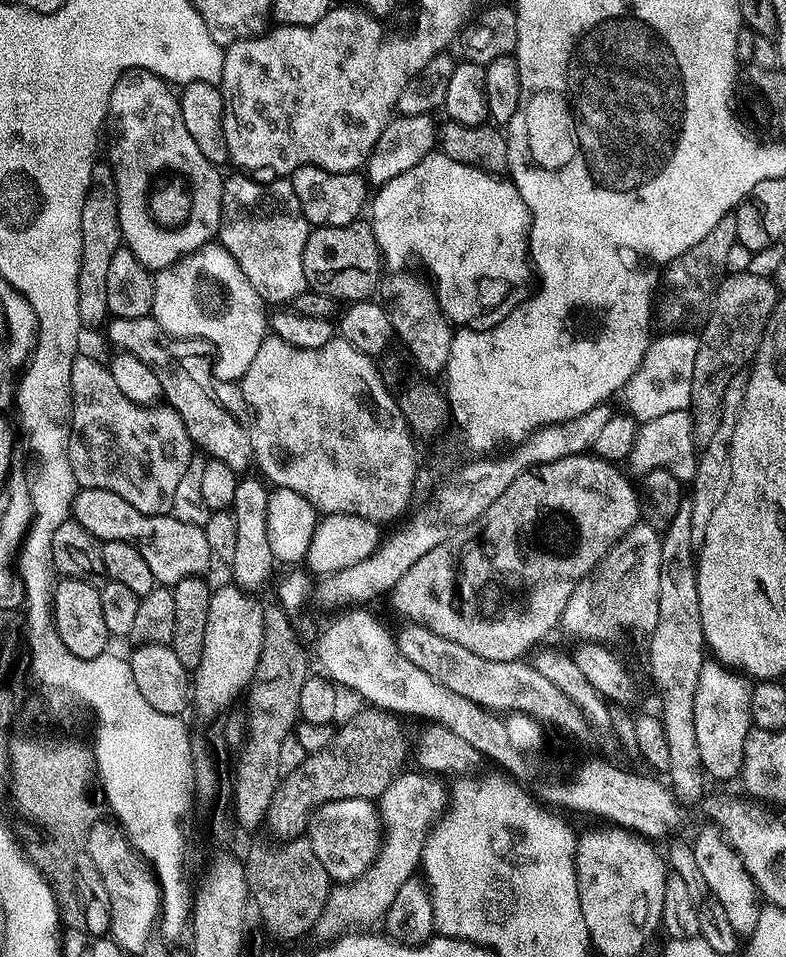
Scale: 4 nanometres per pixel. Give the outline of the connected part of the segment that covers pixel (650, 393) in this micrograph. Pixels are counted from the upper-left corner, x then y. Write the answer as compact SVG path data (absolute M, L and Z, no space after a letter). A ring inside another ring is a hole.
M674 330L672 334L660 335L648 347L643 366L636 371L622 390L625 408L637 423L647 424L675 410L687 411L691 407L693 394L694 361L700 345L699 337L688 330Z

